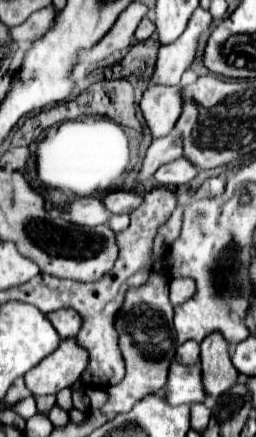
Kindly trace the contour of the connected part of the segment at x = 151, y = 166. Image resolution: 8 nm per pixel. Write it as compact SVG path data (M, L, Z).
M167 134L159 140L153 140L153 144L149 146L145 160L141 164L141 170L137 174L137 182L149 180L159 166L163 166L171 160L177 160L181 156L183 156L183 146L181 146L181 140L177 134Z

